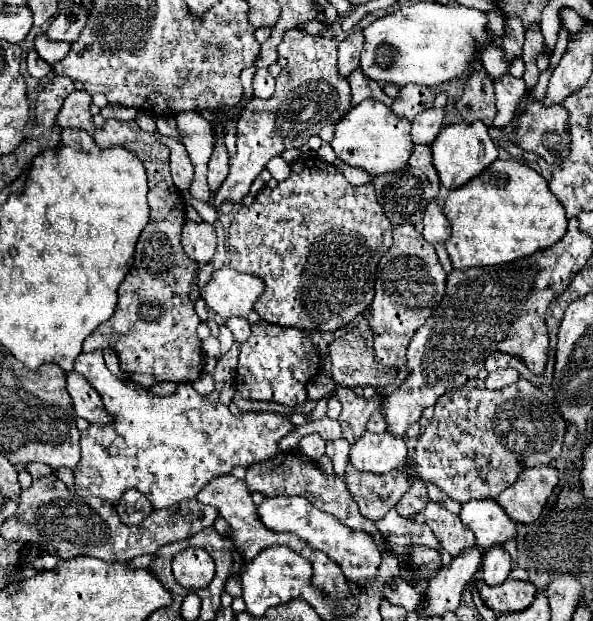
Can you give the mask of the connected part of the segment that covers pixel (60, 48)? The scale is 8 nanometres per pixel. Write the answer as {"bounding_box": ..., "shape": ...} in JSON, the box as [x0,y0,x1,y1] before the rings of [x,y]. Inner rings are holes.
{"bounding_box":[35,34,71,64],"shape":[[[43,34],[35,38],[35,50],[37,50],[39,56],[41,56],[43,60],[47,60],[49,64],[55,64],[55,62],[63,60],[63,56],[67,56],[69,48],[71,48],[71,44],[65,44],[65,42],[51,42],[51,40],[43,38]]]}

